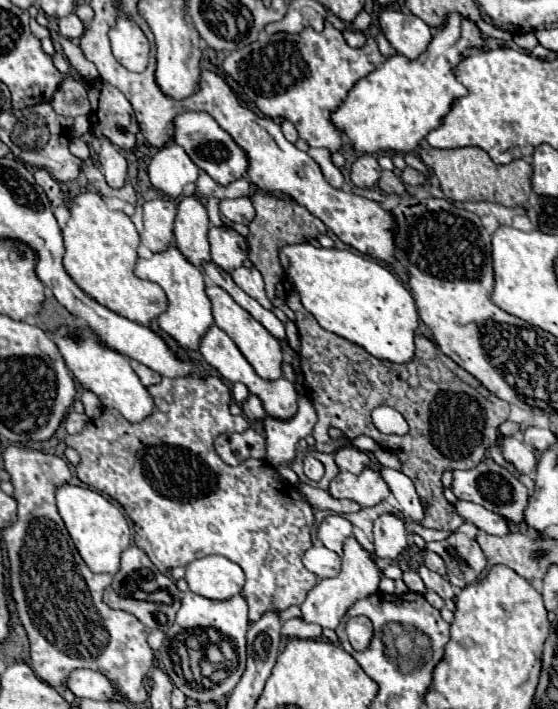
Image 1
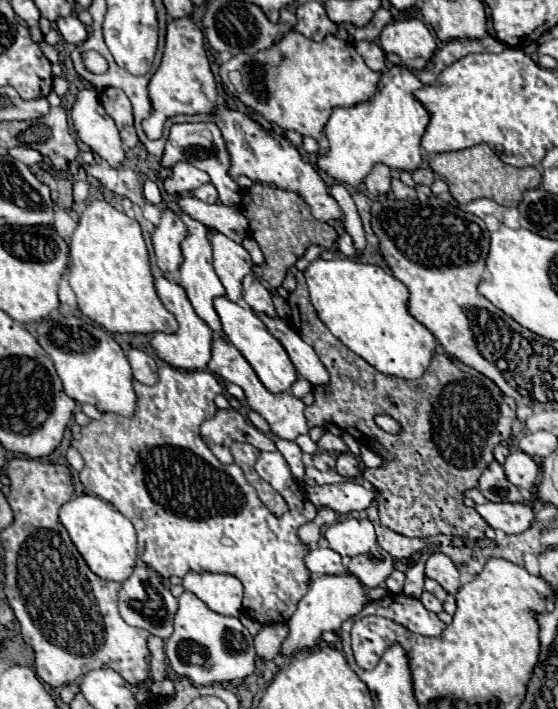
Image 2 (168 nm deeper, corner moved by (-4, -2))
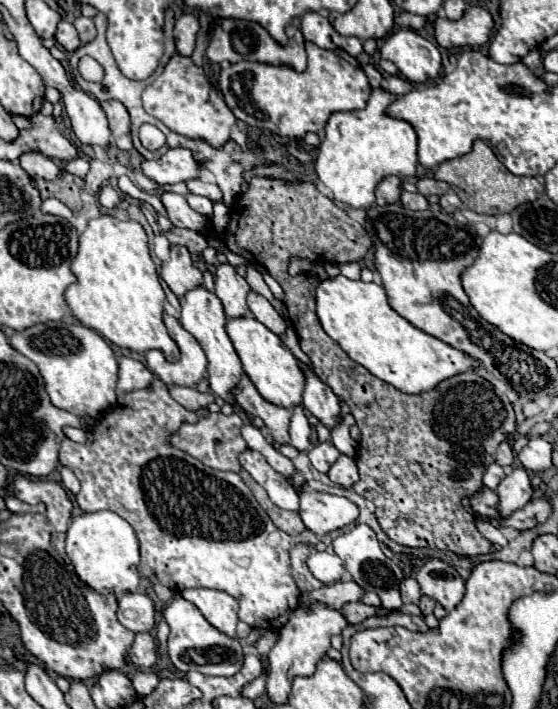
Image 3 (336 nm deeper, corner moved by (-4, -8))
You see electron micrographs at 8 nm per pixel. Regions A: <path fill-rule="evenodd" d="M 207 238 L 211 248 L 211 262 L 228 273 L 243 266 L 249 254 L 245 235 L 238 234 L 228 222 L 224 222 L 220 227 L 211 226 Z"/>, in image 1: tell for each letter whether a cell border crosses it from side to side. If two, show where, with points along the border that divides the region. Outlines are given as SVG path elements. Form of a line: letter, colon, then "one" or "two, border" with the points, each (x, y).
A: one

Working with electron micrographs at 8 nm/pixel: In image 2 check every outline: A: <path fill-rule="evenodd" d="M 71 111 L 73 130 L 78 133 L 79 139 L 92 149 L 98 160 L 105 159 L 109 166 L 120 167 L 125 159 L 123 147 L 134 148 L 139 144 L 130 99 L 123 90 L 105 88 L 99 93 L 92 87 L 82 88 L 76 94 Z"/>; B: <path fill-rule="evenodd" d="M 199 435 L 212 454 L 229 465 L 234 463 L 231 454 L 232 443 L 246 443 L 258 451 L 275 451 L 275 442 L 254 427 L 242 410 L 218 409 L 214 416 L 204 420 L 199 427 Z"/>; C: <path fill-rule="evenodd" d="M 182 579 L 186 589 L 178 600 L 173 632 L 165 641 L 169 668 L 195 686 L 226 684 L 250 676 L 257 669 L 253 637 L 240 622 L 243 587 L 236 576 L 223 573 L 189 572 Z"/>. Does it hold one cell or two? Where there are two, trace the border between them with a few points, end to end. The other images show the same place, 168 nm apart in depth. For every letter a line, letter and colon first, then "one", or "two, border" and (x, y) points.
A: two, border (101, 93), (98, 96), (100, 103), (117, 127), (119, 138), (124, 145)
B: one
C: two, border (186, 591), (189, 590), (197, 595), (213, 611), (223, 615), (238, 617)

